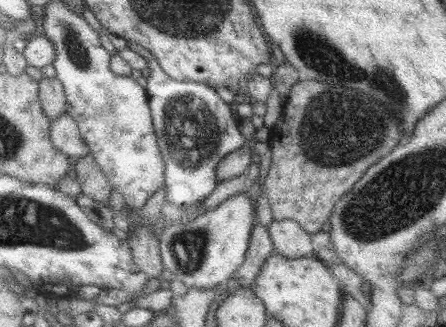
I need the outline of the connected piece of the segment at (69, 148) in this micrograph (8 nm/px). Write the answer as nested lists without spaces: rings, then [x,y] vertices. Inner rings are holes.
[[[69,112],[54,121],[54,144],[64,153],[81,159],[92,153],[91,145],[86,142],[78,121]]]

